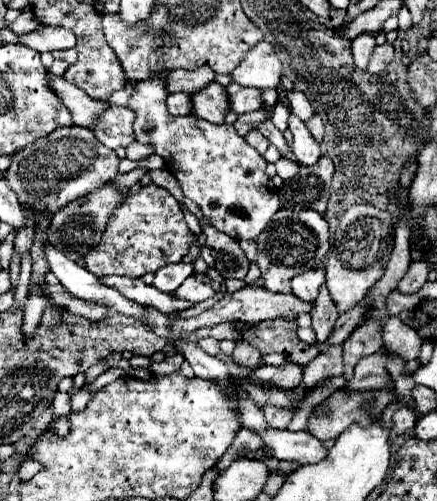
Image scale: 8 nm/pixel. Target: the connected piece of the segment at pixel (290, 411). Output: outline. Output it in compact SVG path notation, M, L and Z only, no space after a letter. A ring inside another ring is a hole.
M265 404L263 410L265 410L265 418L267 418L269 426L283 428L283 430L289 426L291 418L293 418L295 412L297 412L295 406L293 406L293 408L275 408L275 406L271 406L271 404Z

